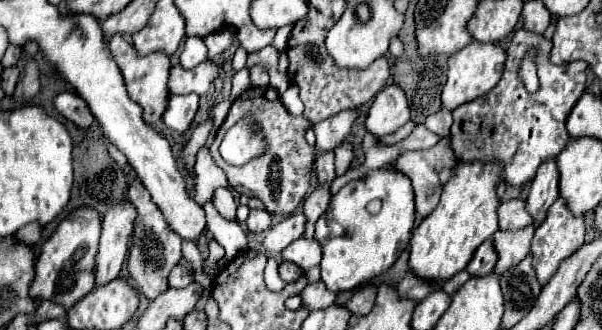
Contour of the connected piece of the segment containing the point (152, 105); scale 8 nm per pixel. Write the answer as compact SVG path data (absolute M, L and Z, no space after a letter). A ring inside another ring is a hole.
M113 35L107 45L109 45L109 51L111 51L113 59L117 61L119 69L123 73L123 79L125 79L125 85L127 85L131 99L143 107L143 119L149 125L157 123L163 117L163 113L167 109L167 101L169 101L169 87L167 87L169 69L171 69L169 55L163 51L157 51L157 53L139 57L137 49L131 43L127 43L121 35Z

